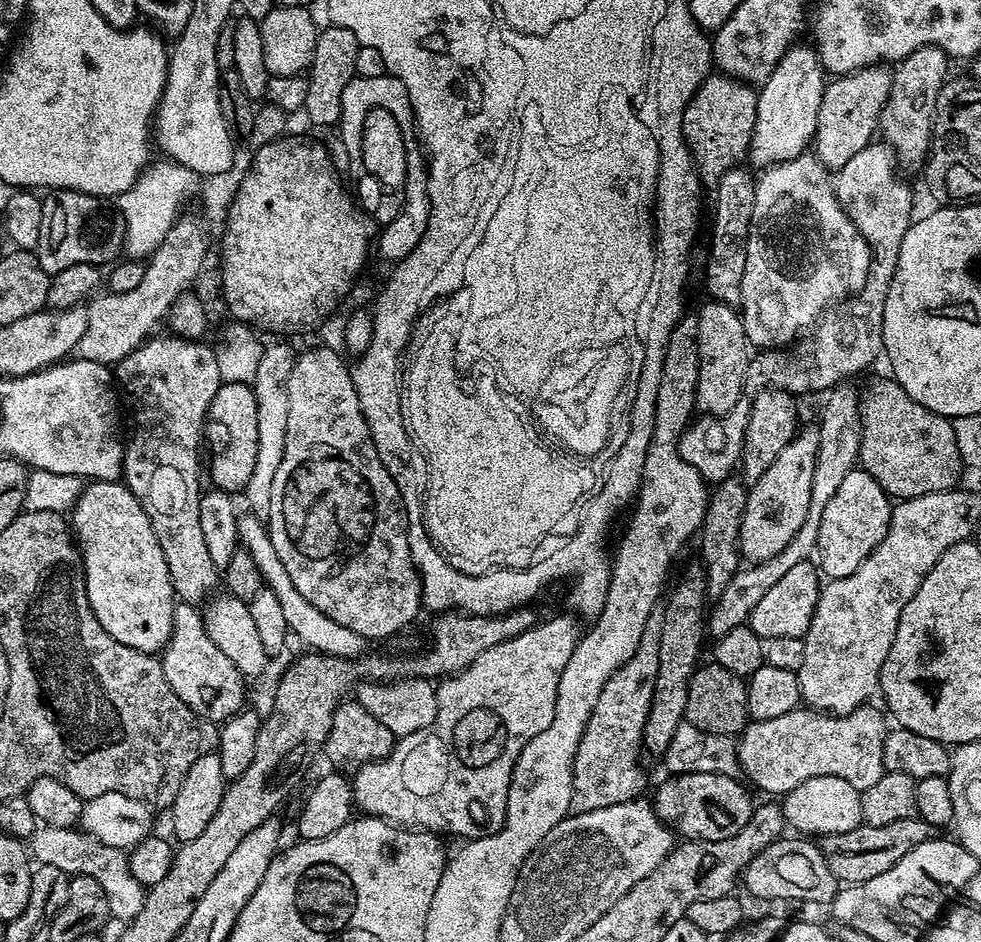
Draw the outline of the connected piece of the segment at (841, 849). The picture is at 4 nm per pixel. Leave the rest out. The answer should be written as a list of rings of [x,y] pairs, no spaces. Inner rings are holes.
[[[902,818],[902,822],[890,822],[886,826],[870,826],[861,823],[859,828],[846,830],[846,834],[830,834],[819,841],[819,848],[825,856],[825,862],[841,885],[864,883],[890,870],[896,862],[906,857],[910,850],[927,840],[934,840],[938,830],[930,822],[914,818]]]

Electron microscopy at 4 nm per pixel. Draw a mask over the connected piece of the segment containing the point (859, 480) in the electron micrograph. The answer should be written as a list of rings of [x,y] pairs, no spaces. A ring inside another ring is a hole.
[[[857,466],[846,478],[842,478],[834,498],[822,512],[822,523],[818,526],[818,542],[815,559],[818,567],[828,580],[846,578],[870,558],[870,554],[886,538],[894,504],[887,492],[874,482],[871,474]]]

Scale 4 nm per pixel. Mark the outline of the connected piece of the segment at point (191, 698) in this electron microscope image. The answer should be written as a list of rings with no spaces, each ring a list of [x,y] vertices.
[[[177,603],[172,637],[162,649],[162,663],[170,690],[174,690],[174,694],[178,694],[178,698],[182,698],[182,702],[186,702],[186,706],[199,716],[223,722],[245,707],[246,677],[240,673],[238,666],[234,666],[234,662],[230,662],[230,658],[226,658],[226,654],[222,654],[222,650],[218,650],[218,646],[214,646],[197,605]]]

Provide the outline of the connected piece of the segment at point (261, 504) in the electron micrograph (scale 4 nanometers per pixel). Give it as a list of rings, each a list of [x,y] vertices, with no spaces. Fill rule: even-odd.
[[[286,344],[268,345],[261,351],[258,368],[255,370],[253,388],[255,401],[258,402],[258,445],[257,459],[254,461],[253,473],[242,496],[250,506],[251,515],[262,521],[267,521],[270,514],[271,491],[274,488],[274,476],[278,472],[279,463],[286,444],[287,411],[289,409],[289,395],[286,394],[290,370],[295,364],[295,351]]]

